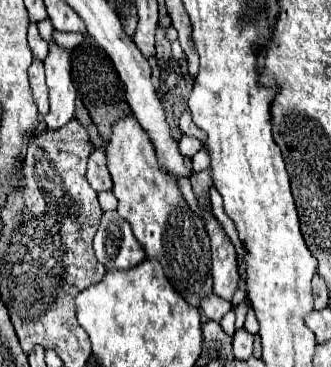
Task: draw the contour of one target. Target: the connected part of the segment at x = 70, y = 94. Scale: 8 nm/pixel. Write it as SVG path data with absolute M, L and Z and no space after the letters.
M48 18L38 24L38 32L50 44L48 58L44 60L46 84L50 90L50 112L44 116L44 122L48 130L60 130L74 118L76 88L70 78L70 54L50 40L54 28Z

